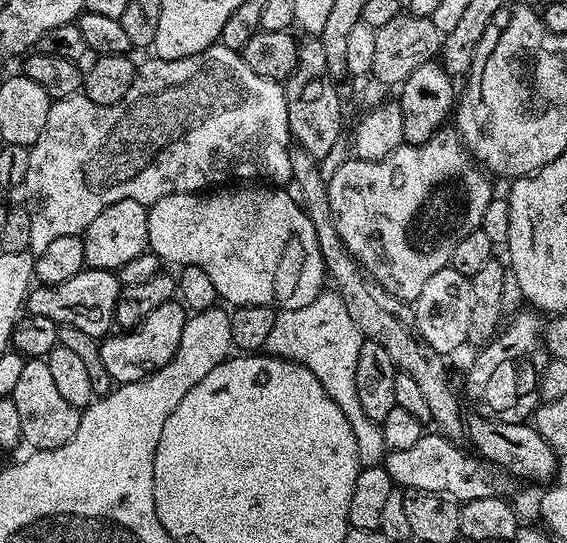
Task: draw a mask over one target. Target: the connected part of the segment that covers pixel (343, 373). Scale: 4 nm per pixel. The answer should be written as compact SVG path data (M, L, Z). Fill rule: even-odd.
M326 288L303 308L277 310L277 319L271 327L271 336L267 336L264 353L308 368L323 384L331 400L339 404L343 416L347 416L347 424L351 424L351 432L355 432L355 448L359 448L361 465L379 466L384 463L387 453L383 432L379 423L363 412L363 404L359 404L359 388L355 384L355 367L359 364L362 341L362 332L355 320L351 320L343 296L336 289Z

